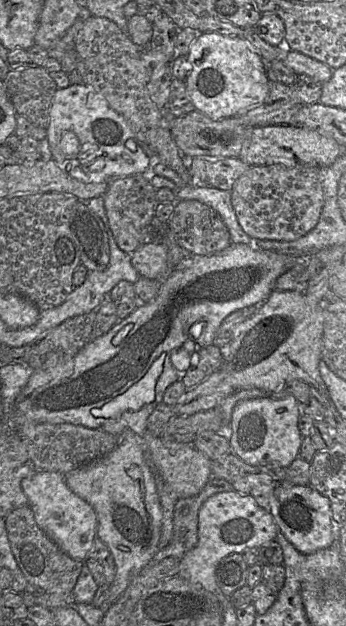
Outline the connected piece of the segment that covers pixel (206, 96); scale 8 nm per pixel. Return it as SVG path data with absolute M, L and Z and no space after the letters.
M199 33L190 47L187 59L192 66L185 79L188 96L195 110L213 120L239 116L261 105L269 94L266 64L241 36Z

